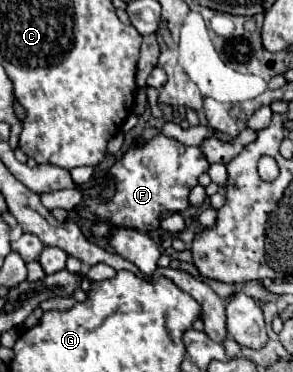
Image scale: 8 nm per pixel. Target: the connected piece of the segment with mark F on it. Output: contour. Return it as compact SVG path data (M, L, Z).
M155 135L147 145L125 151L125 155L109 169L109 173L115 177L117 191L107 203L99 201L99 187L91 187L83 191L85 205L77 211L85 219L105 219L115 227L131 227L149 233L159 229L159 219L163 215L179 213L189 207L189 191L207 169L209 161L199 147L187 147L165 135Z

